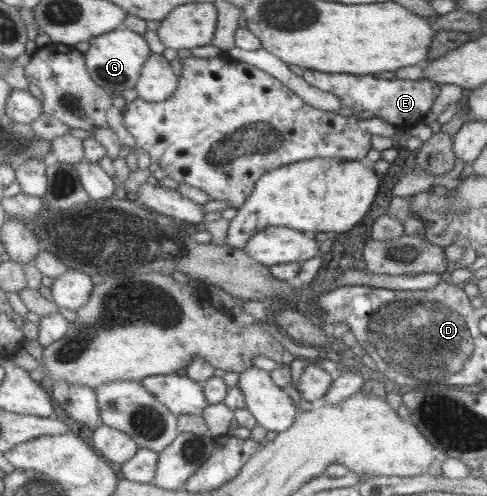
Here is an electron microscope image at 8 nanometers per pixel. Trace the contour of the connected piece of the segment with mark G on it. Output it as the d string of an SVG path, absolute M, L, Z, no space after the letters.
M117 28L107 34L93 37L89 43L90 47L85 52L87 70L99 86L106 88L112 95L121 95L121 92L129 88L136 88L144 64L153 54L142 34L128 28Z

